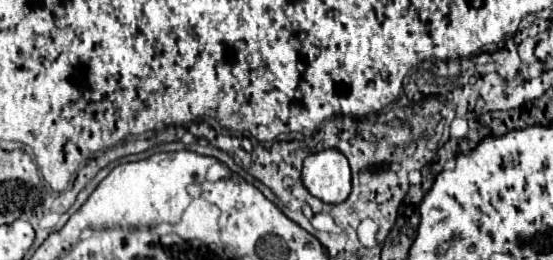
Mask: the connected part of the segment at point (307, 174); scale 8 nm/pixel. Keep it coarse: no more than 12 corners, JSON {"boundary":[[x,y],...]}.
{"boundary":[[337,149],[303,161],[313,197],[343,203],[351,193],[349,161]]}

